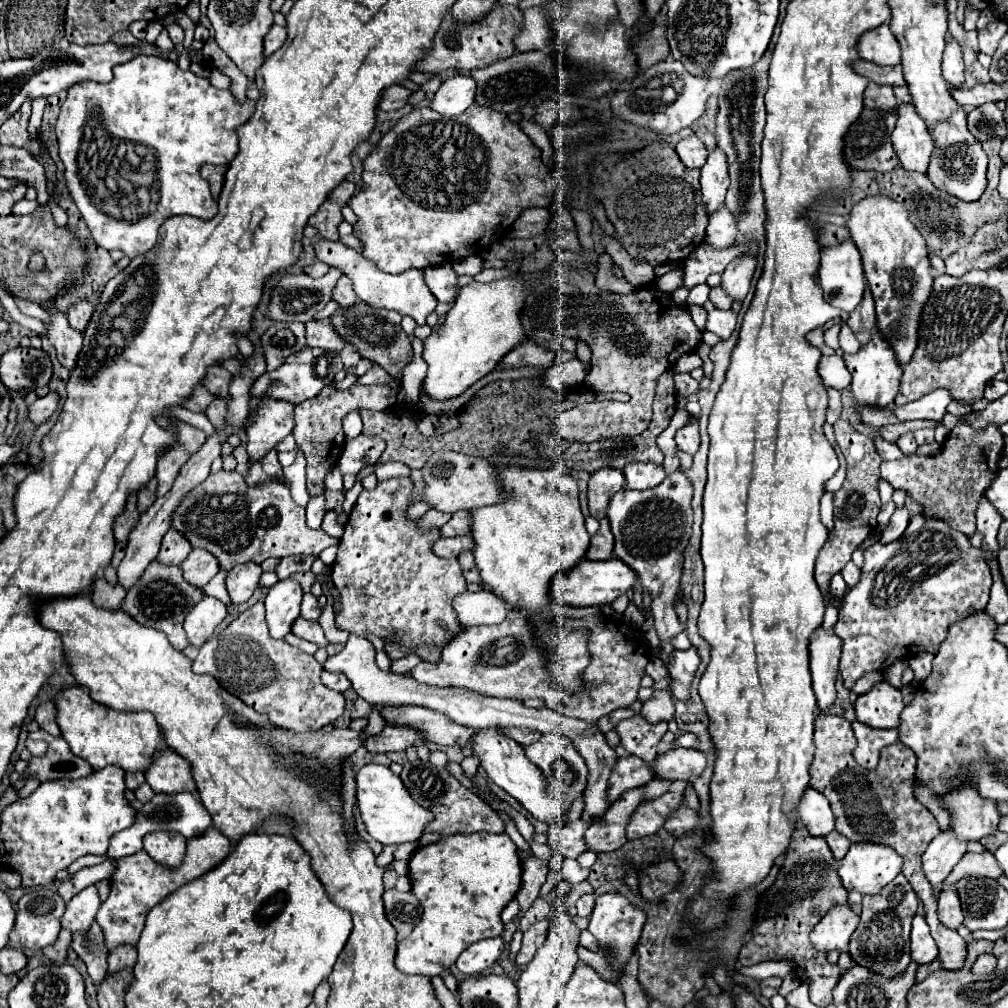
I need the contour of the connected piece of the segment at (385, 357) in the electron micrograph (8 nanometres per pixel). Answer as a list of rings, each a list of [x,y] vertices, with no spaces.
[[[356,302],[354,308],[338,308],[330,316],[330,324],[336,328],[342,340],[350,344],[362,358],[380,364],[390,374],[400,374],[412,356],[412,342],[410,342],[410,336],[402,330],[400,322],[396,320],[386,322],[386,314],[398,314],[398,312],[384,310],[384,308],[372,308],[364,302]]]

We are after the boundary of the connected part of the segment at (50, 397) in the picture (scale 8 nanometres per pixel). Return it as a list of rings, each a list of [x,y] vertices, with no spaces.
[[[48,392],[46,396],[38,398],[38,400],[30,406],[30,410],[28,410],[30,420],[32,420],[36,426],[44,424],[44,422],[54,414],[54,410],[58,408],[58,402],[60,402],[60,394],[58,394],[58,392]]]

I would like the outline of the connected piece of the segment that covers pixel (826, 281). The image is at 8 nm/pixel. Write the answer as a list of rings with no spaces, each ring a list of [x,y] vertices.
[[[844,240],[822,248],[820,254],[820,286],[824,290],[824,298],[842,312],[852,312],[860,304],[866,288],[856,244],[852,240]]]

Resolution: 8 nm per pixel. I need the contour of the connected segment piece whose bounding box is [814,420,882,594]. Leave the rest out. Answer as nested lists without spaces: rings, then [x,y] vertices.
[[[838,420],[834,424],[834,434],[836,434],[836,442],[842,448],[846,462],[848,462],[848,474],[846,480],[842,484],[842,488],[834,494],[834,530],[828,534],[826,544],[822,546],[818,558],[816,558],[816,570],[814,570],[814,578],[818,588],[822,590],[822,594],[826,594],[828,590],[828,580],[838,574],[844,564],[850,562],[852,552],[858,548],[858,544],[870,536],[870,532],[874,532],[876,524],[876,514],[880,508],[880,496],[878,496],[878,478],[880,478],[880,464],[882,458],[878,456],[874,442],[856,432],[846,420]]]

